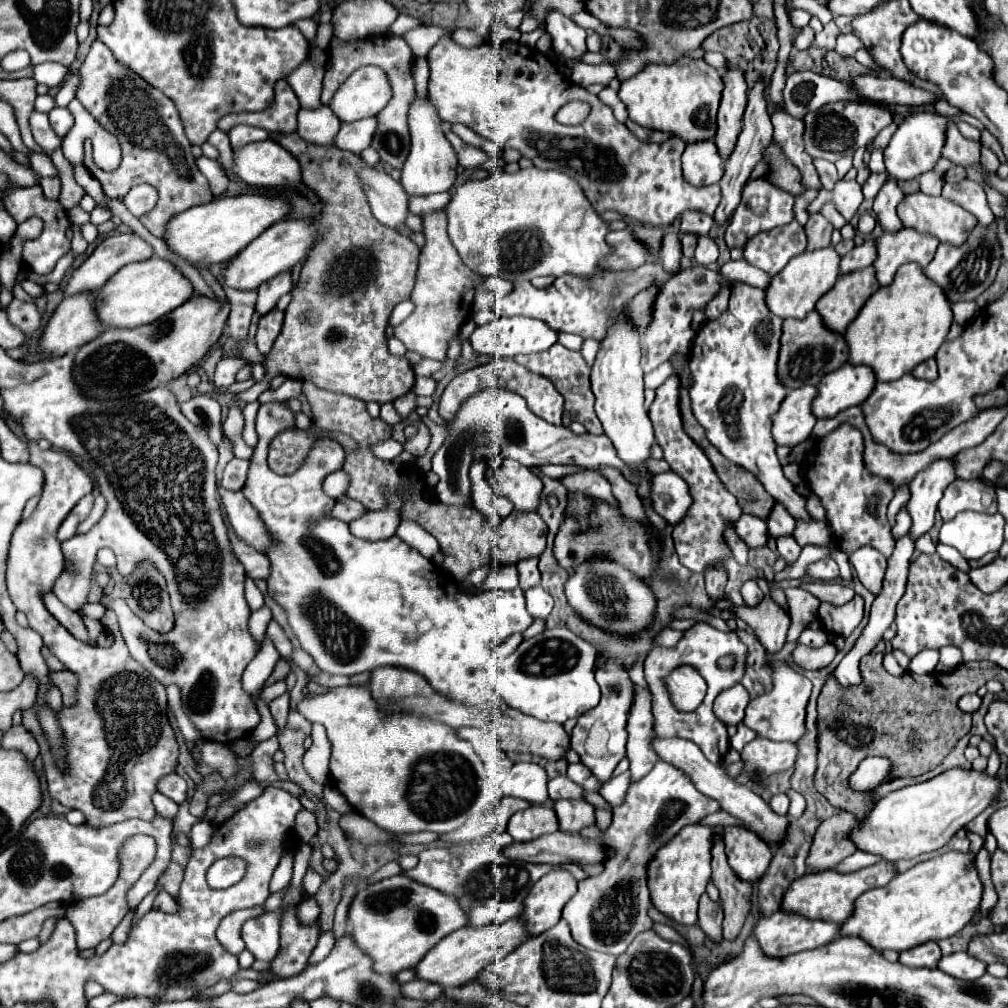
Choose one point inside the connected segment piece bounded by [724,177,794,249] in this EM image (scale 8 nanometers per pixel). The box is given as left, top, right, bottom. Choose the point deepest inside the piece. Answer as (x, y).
(762, 207)

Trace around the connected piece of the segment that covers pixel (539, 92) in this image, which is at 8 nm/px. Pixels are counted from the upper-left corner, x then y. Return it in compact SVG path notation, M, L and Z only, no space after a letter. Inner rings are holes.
M444 35L428 51L426 59L430 67L428 95L442 121L462 123L470 127L472 131L476 131L478 135L494 141L502 149L510 147L510 149L520 151L522 157L530 159L538 169L558 169L570 175L572 179L578 181L586 199L594 205L598 213L616 211L624 217L630 217L634 221L640 221L652 227L670 225L678 215L692 209L702 211L710 217L714 215L720 201L718 185L710 185L710 189L694 189L692 185L686 185L686 181L682 181L680 157L686 149L682 141L668 139L660 145L638 141L624 123L616 121L608 105L604 105L596 95L588 93L584 87L570 83L570 79L562 75L554 67L554 63L546 59L538 49L522 45L522 43L514 43L514 41L500 43L500 49L490 43L484 43L480 47L462 47L450 35ZM570 101L590 103L592 113L584 121L584 125L568 127L568 125L556 123L554 119L556 111L564 103L570 103Z

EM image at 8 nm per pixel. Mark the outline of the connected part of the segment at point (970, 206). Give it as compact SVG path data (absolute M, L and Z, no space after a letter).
M964 179L960 183L946 183L942 189L942 195L946 199L966 207L972 215L976 215L980 225L990 225L994 221L994 215L990 213L990 207L986 205L986 193L984 193L982 185L968 181L968 179Z

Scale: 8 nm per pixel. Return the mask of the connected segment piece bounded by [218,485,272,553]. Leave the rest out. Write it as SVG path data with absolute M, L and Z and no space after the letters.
M218 485L218 495L222 501L222 507L226 509L226 517L230 519L238 537L242 537L254 549L264 553L272 539L266 533L266 527L262 525L262 519L258 517L254 507L248 505L242 491L228 491L222 485Z

